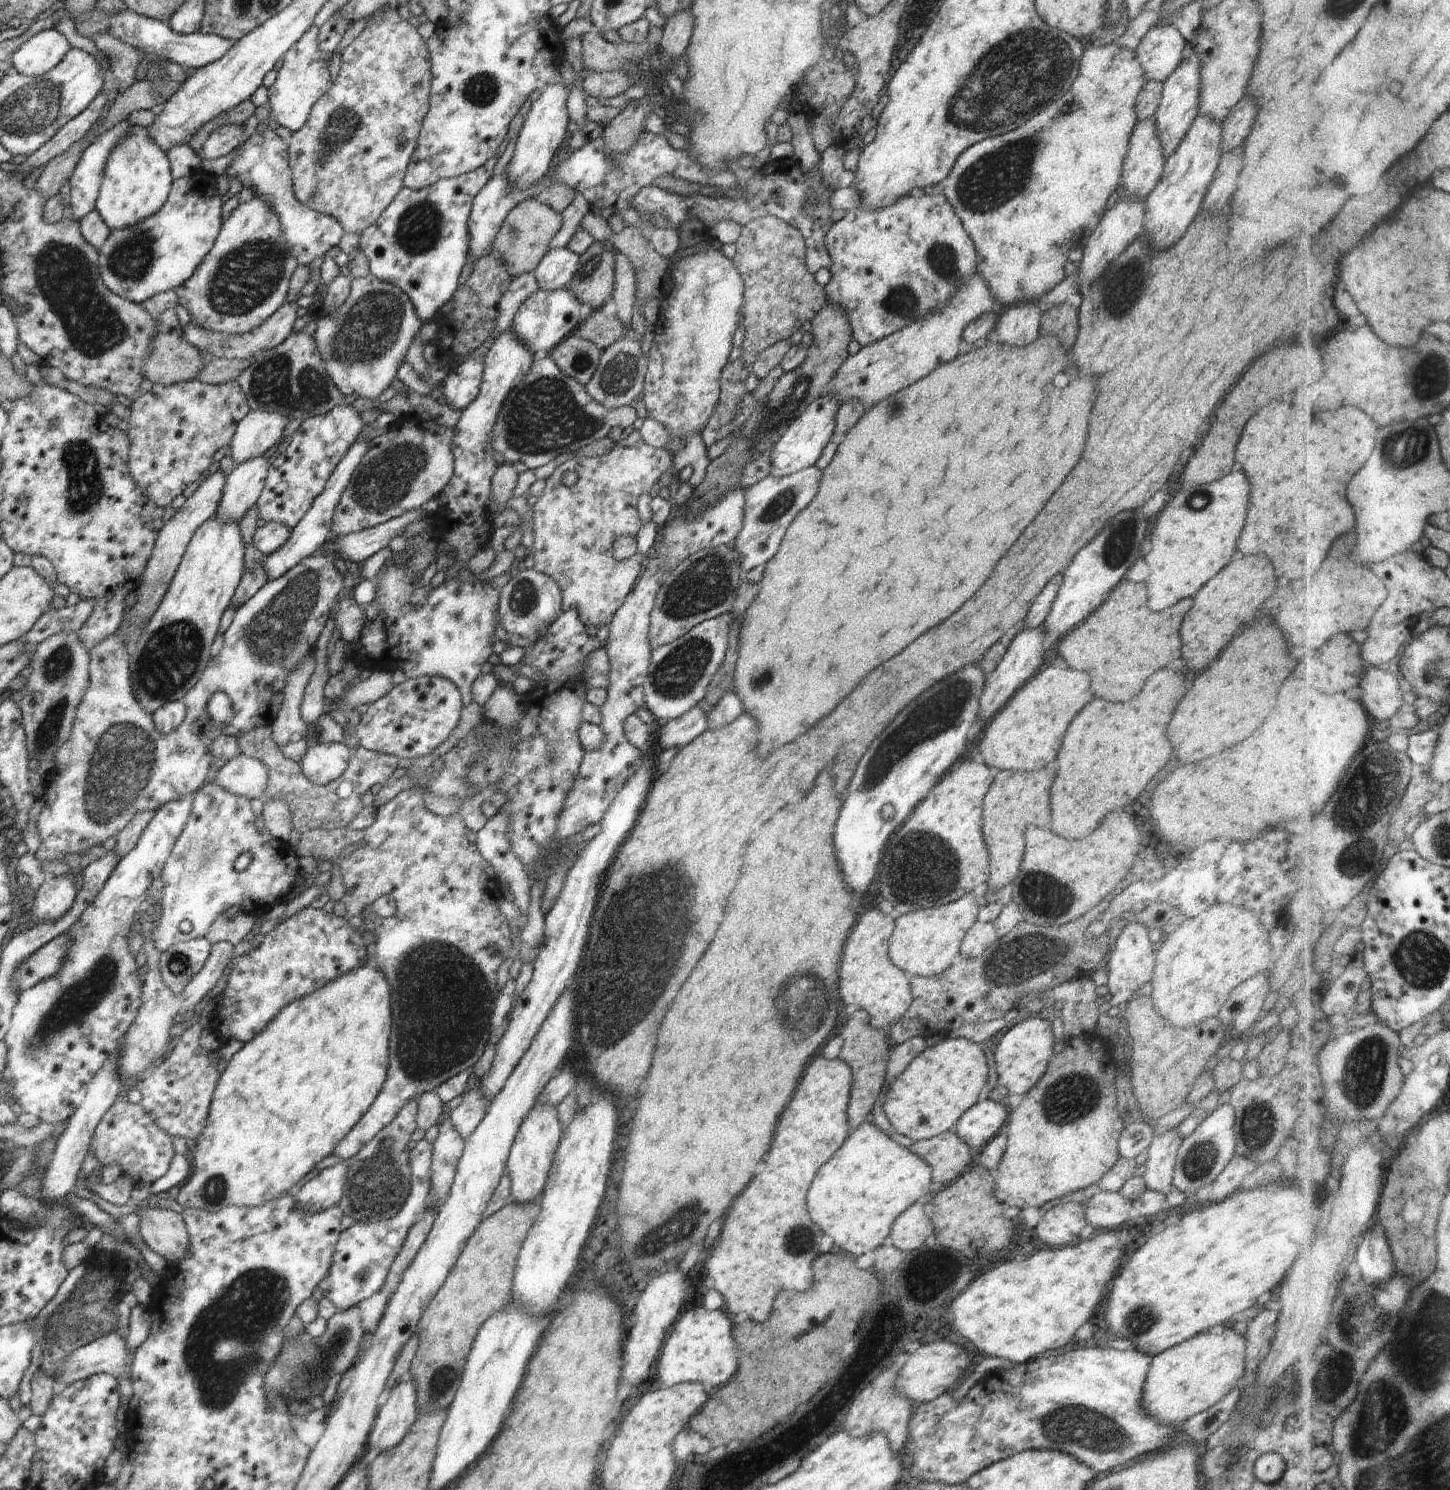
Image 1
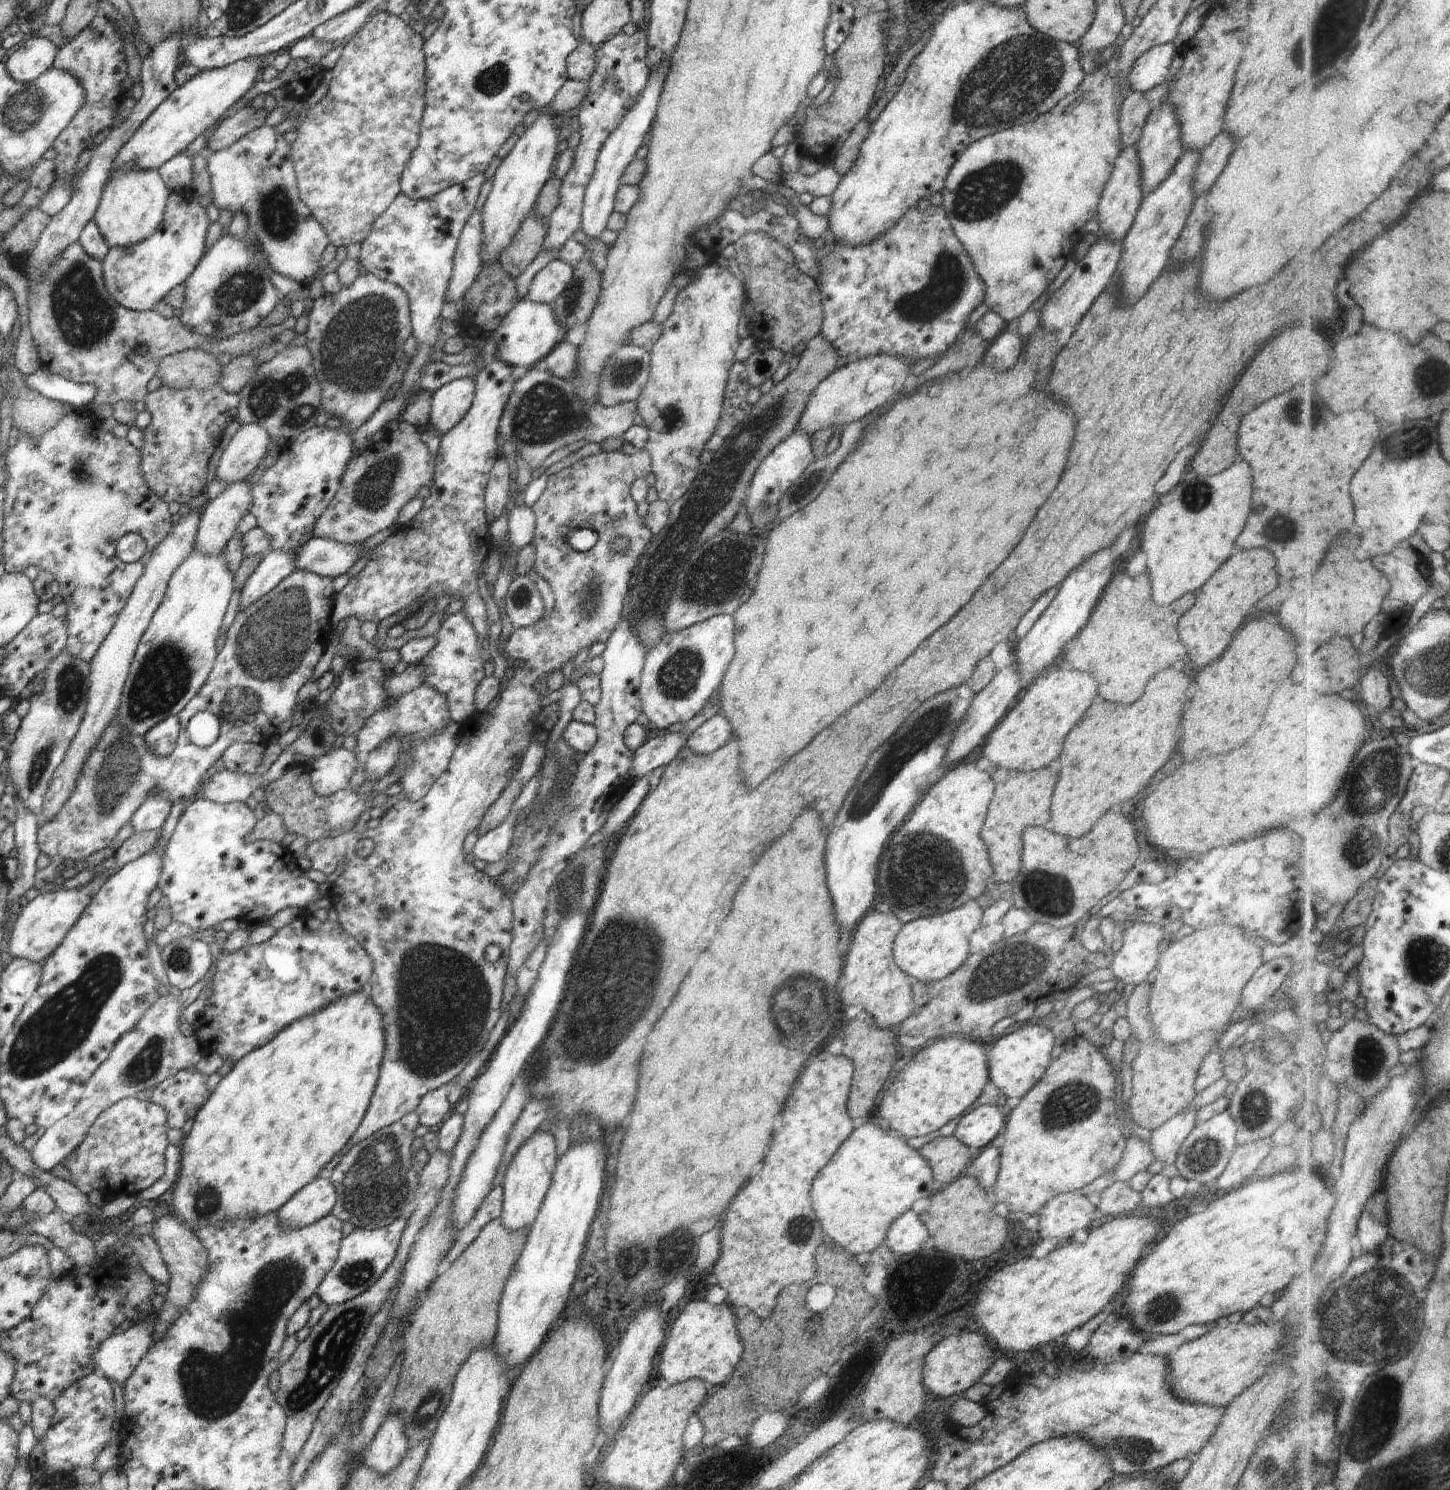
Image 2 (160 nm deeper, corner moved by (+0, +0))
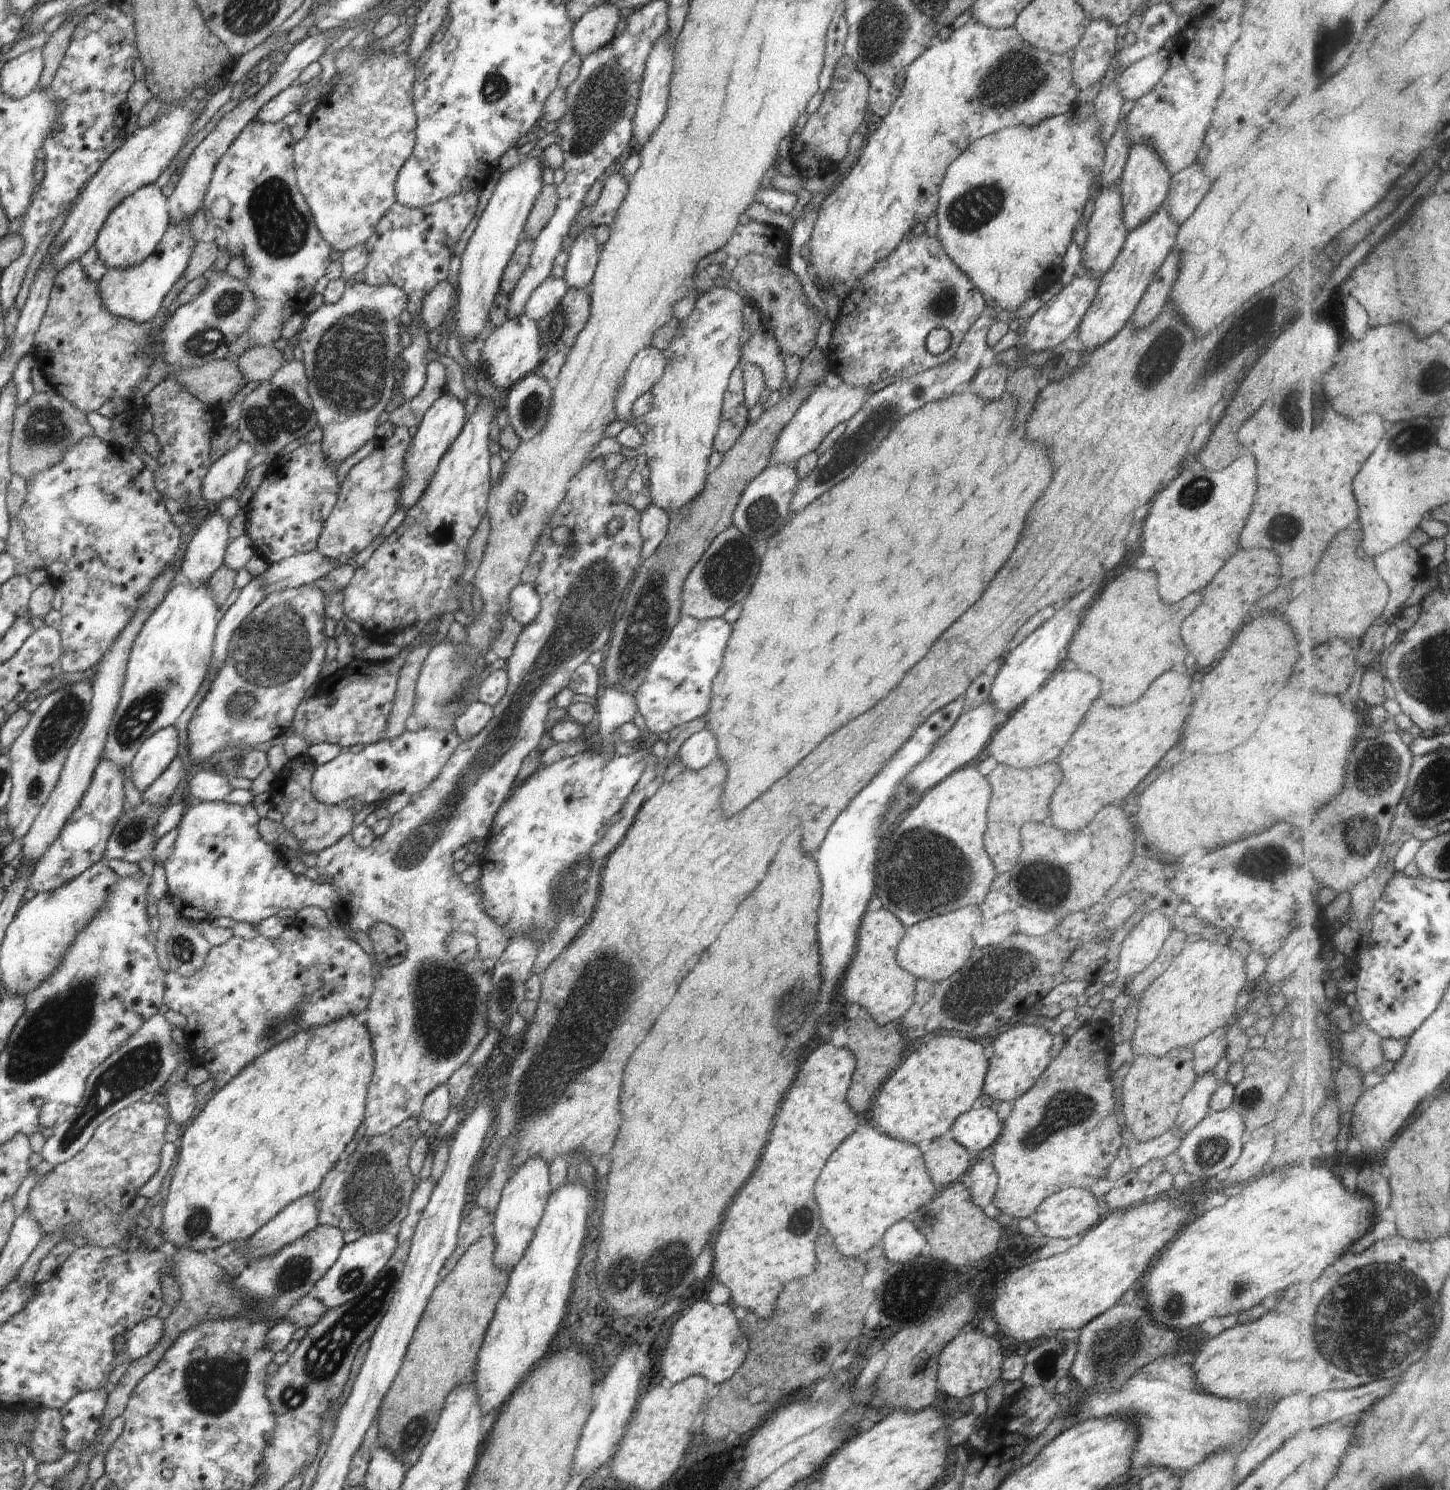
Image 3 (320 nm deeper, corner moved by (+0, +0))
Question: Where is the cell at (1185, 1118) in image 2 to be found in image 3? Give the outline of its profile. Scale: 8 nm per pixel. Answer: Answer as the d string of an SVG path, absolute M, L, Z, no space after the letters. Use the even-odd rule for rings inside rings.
M1213 1071L1197 1076L1192 1088L1181 1100L1181 1107L1174 1128L1182 1134L1188 1134L1210 1113L1209 1102L1219 1086L1219 1080Z

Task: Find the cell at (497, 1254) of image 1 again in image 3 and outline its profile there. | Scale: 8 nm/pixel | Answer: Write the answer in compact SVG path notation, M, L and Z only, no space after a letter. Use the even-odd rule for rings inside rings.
M493 1235L481 1238L438 1283L420 1317L404 1362L381 1402L377 1412L377 1446L387 1447L407 1468L418 1462L450 1391L475 1382L479 1348L512 1270L499 1269L494 1264L495 1248Z

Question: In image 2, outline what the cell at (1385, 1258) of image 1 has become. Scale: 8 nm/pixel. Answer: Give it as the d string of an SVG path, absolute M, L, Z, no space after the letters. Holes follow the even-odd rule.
M1376 1196L1372 1202L1368 1202L1368 1210L1364 1210L1364 1218L1360 1218L1360 1230L1356 1232L1356 1238L1352 1238L1352 1248L1356 1250L1356 1256L1364 1252L1372 1252L1380 1248L1388 1236L1388 1224L1380 1218L1380 1212L1386 1210L1386 1204L1380 1196Z

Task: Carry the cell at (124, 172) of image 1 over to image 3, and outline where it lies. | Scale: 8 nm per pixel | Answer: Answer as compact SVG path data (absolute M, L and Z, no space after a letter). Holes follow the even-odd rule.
M154 183L139 188L114 208L104 221L95 242L100 260L103 260L107 269L125 271L137 267L156 250L169 223L169 202L161 190Z

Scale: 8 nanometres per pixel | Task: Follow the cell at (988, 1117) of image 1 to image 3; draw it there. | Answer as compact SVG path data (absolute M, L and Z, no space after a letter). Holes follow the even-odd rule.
M987 1106L978 1109L970 1109L968 1112L961 1114L953 1122L951 1126L953 1139L965 1146L968 1150L974 1150L980 1152L984 1150L987 1146L993 1146L995 1140L1000 1136L1002 1132L1002 1123L996 1115L996 1110L994 1106Z

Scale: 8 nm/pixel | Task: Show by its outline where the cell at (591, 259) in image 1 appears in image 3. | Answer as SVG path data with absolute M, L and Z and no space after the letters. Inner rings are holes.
M568 289L561 304L537 324L542 350L547 348L549 353L556 353L564 349L568 352L587 323L591 310L588 290Z

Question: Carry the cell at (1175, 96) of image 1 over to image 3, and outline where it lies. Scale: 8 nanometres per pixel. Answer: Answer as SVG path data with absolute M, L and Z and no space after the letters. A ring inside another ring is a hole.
M1150 143L1132 146L1123 168L1119 186L1123 206L1123 221L1127 234L1147 221L1157 209L1164 206L1170 188L1170 179L1174 179L1174 177L1168 172L1163 160Z

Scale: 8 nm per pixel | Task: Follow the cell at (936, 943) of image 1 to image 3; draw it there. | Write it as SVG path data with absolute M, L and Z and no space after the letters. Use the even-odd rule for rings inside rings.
M970 906L906 926L906 934L897 946L897 963L918 980L940 982L950 978L968 962L971 950L975 947L974 932L982 922L980 906Z

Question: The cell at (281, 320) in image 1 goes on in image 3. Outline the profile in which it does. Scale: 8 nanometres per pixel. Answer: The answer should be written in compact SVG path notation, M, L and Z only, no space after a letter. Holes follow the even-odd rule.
M79 261L69 263L55 276L47 311L36 331L32 350L34 366L42 371L52 389L64 395L83 412L97 411L104 402L112 398L125 398L130 401L134 388L143 376L149 374L155 356L151 350L151 323L135 323L110 314L102 304L97 284L87 277Z

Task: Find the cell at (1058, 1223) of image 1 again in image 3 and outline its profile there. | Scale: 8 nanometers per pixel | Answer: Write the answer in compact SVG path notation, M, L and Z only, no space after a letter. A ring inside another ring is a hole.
M1070 1187L1051 1194L1040 1203L1036 1212L1031 1216L1039 1228L1038 1237L1069 1239L1073 1236L1082 1236L1100 1222L1100 1203L1101 1200L1095 1198L1089 1189L1084 1187Z

